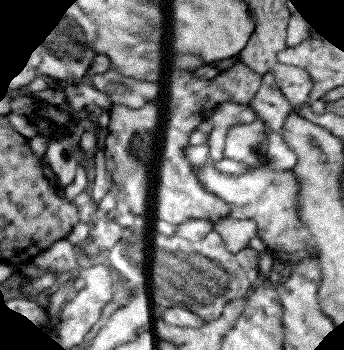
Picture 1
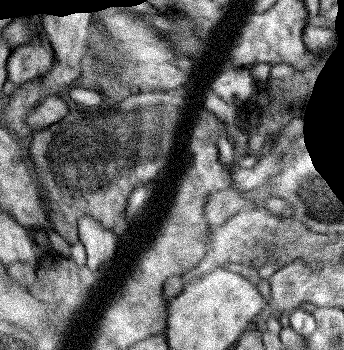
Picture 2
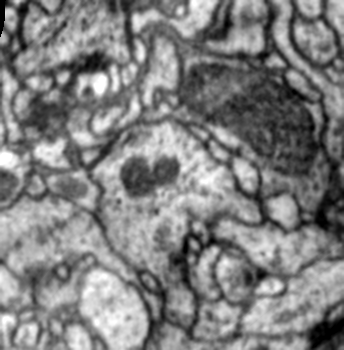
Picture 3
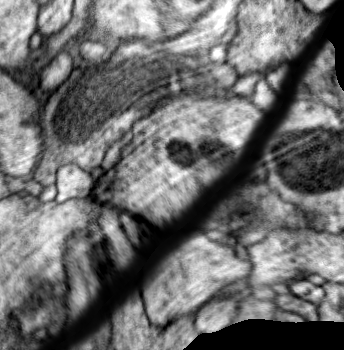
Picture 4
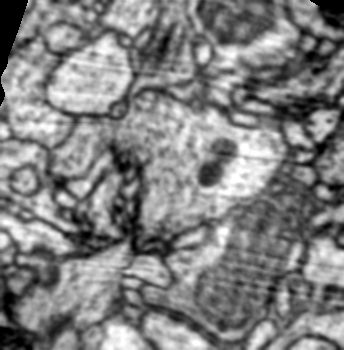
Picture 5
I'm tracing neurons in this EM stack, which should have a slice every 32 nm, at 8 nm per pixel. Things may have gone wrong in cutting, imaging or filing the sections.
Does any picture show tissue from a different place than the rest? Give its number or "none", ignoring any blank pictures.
none

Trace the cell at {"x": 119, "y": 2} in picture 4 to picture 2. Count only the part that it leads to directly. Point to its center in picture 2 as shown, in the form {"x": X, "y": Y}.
{"x": 150, "y": 70}

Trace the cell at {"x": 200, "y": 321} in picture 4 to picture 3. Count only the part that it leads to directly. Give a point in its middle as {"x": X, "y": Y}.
{"x": 81, "y": 345}

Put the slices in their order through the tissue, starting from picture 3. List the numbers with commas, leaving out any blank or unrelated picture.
3, 1, 2, 5, 4

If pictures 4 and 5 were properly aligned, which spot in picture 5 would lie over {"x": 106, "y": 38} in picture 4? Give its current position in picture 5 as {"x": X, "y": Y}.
{"x": 296, "y": 286}

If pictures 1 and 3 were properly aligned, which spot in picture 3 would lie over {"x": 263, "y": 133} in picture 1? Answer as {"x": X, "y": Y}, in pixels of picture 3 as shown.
{"x": 238, "y": 293}

